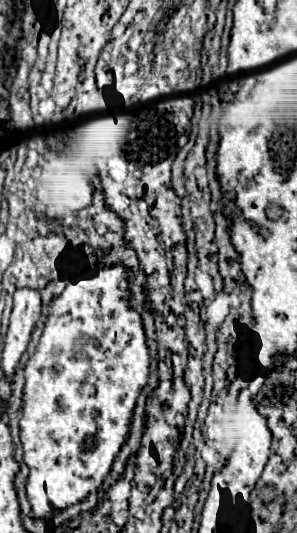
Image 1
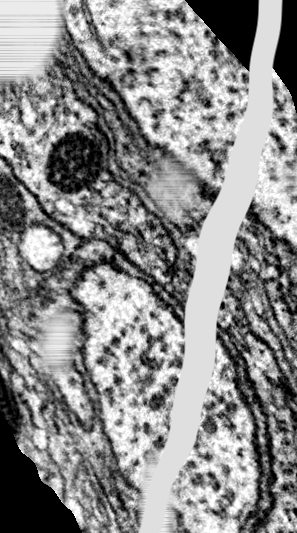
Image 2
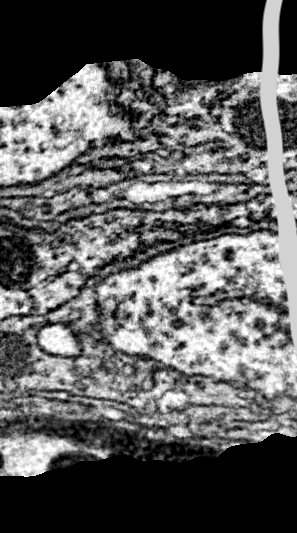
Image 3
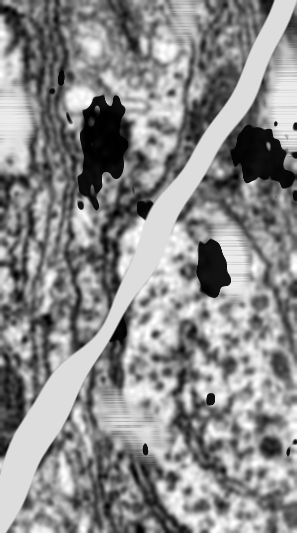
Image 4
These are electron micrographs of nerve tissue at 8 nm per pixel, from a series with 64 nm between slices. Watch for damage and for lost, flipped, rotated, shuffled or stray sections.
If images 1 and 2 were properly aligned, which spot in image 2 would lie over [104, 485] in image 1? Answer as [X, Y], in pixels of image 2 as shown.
[256, 477]

